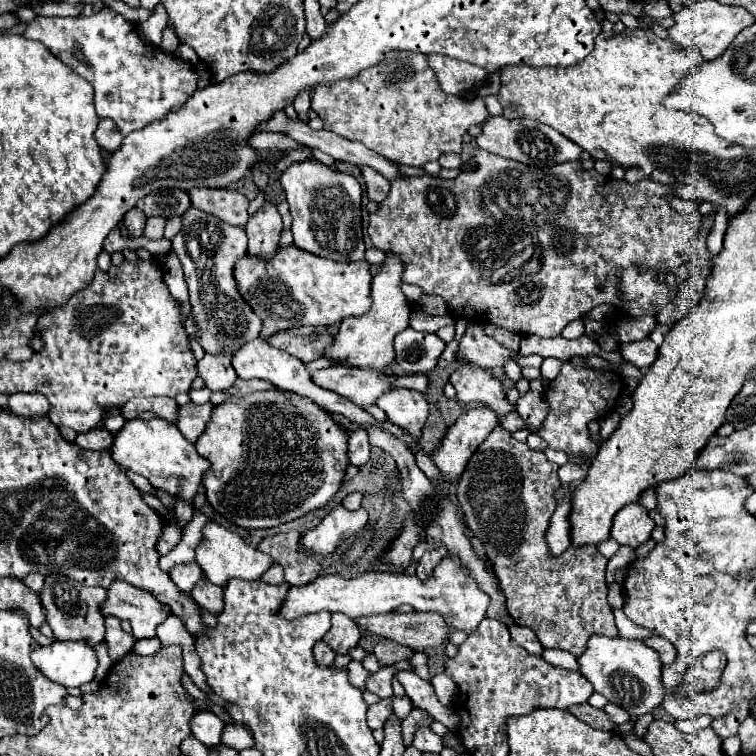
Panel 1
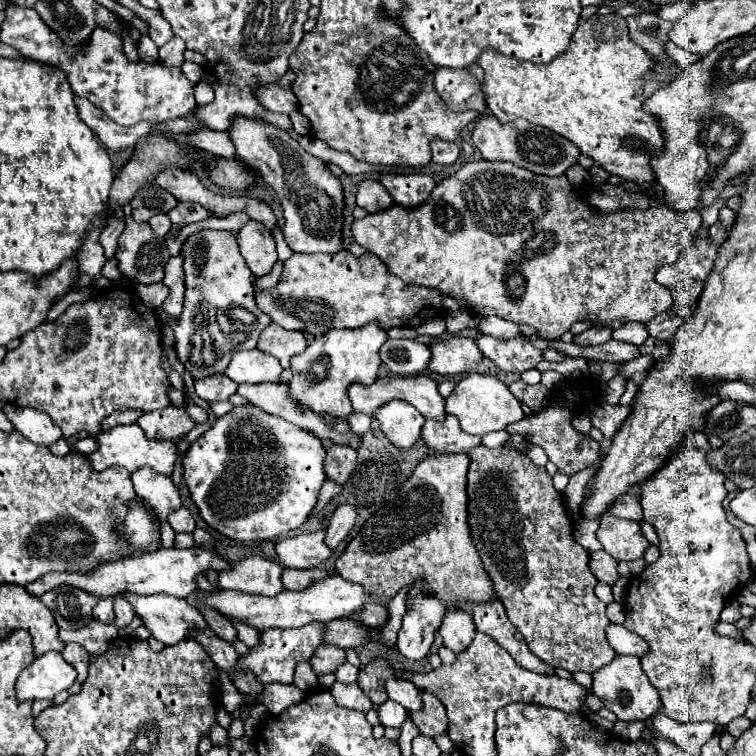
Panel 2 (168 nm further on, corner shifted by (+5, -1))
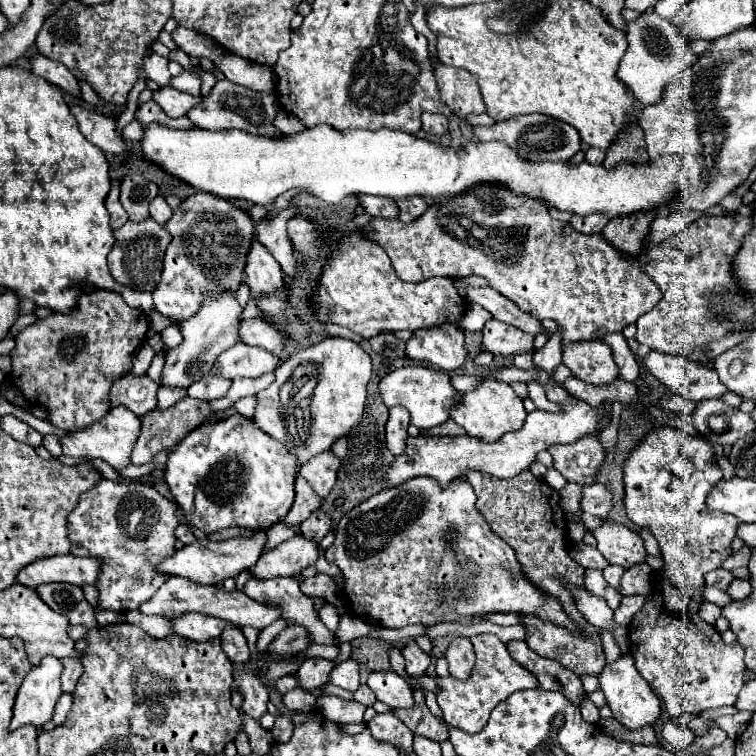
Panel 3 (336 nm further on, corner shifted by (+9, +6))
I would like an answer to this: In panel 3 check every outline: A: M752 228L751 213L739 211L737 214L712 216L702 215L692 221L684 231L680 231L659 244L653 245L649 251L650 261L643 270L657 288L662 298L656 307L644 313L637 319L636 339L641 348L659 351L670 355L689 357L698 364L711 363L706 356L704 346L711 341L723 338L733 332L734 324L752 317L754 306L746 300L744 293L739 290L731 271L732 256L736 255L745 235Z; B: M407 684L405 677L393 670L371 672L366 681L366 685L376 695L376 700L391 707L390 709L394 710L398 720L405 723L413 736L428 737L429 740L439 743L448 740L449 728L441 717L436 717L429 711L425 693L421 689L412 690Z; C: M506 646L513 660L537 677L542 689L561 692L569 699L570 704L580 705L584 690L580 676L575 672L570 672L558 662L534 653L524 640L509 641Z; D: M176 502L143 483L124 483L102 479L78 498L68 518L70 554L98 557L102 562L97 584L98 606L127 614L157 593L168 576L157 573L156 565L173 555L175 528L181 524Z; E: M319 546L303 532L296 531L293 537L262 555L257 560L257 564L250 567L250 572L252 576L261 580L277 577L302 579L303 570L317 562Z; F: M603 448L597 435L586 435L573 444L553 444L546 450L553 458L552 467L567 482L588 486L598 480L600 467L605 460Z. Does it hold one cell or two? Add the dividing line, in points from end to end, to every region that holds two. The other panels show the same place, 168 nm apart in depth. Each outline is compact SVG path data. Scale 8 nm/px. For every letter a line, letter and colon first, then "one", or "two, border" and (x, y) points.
A: one
B: two, border (413, 690), (413, 704), (411, 706), (393, 709)
C: one
D: one
E: one
F: one

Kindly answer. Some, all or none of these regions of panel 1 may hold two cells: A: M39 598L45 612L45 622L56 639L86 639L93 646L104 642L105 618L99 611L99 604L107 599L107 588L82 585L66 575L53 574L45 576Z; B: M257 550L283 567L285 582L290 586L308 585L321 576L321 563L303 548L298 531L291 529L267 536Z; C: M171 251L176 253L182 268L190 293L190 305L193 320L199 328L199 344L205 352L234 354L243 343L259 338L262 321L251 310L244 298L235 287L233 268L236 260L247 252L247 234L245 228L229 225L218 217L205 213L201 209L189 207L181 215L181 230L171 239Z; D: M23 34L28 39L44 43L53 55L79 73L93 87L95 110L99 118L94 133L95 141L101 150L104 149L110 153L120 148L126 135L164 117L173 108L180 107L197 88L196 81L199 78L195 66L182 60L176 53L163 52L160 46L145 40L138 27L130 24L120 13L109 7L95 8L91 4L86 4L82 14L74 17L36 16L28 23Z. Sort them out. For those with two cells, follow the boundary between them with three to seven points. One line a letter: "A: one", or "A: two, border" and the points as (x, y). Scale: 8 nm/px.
A: one
B: one
C: one
D: two, border (99, 119), (109, 118), (122, 137)

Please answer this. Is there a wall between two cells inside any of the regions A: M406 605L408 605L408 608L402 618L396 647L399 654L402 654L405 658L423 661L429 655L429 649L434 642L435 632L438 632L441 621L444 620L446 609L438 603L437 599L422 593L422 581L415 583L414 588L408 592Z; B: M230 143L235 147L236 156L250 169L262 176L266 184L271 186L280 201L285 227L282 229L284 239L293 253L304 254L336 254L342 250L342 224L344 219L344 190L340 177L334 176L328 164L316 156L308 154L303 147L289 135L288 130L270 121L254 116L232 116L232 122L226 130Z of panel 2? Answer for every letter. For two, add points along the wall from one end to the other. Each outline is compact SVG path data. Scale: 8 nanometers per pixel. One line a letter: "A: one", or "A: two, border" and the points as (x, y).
A: one
B: one

